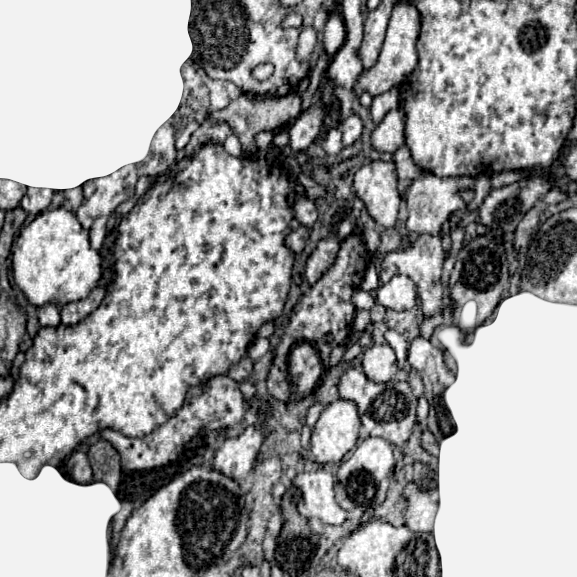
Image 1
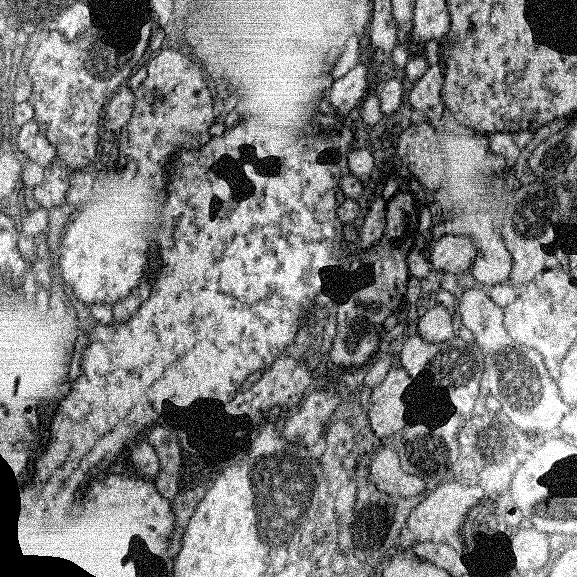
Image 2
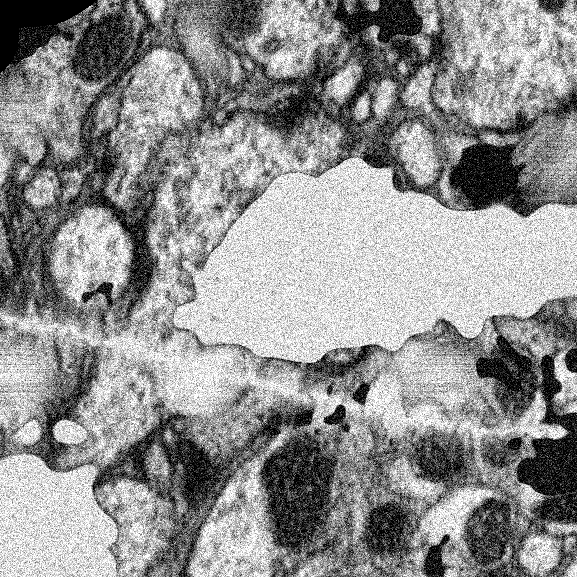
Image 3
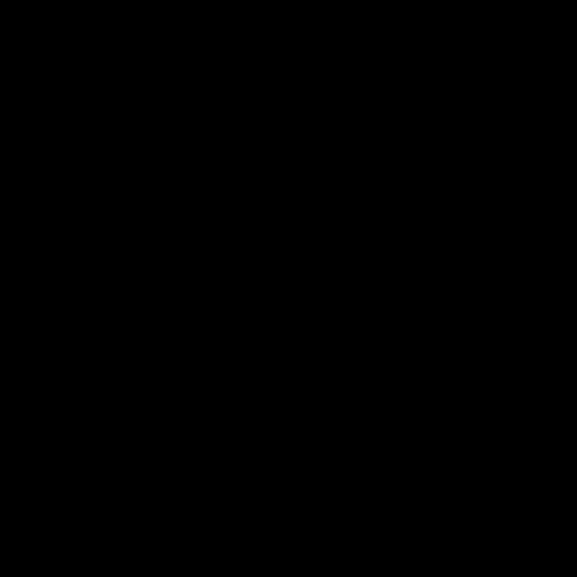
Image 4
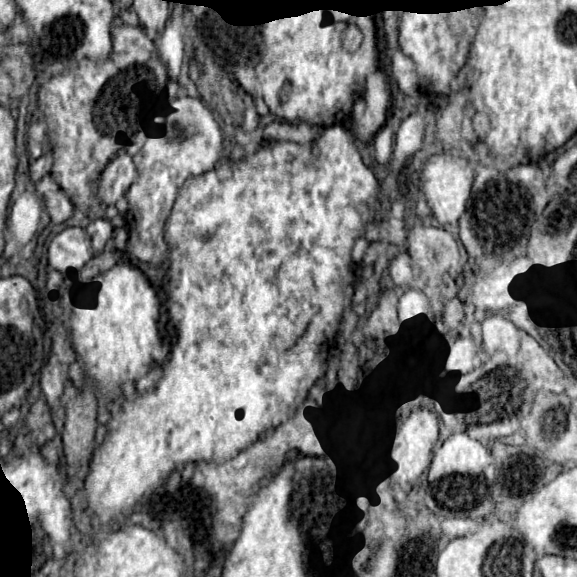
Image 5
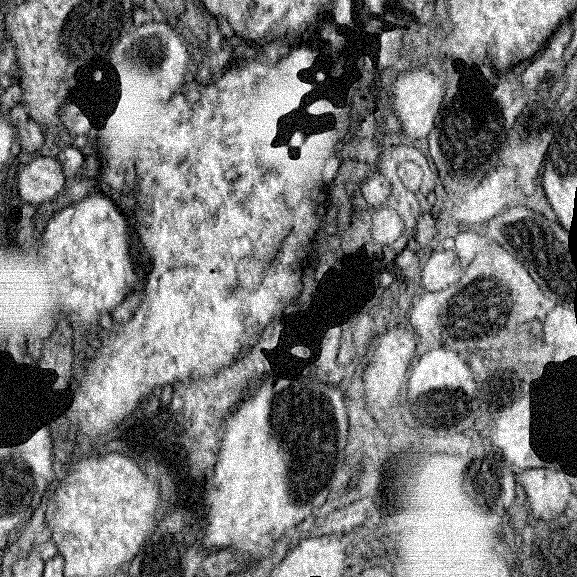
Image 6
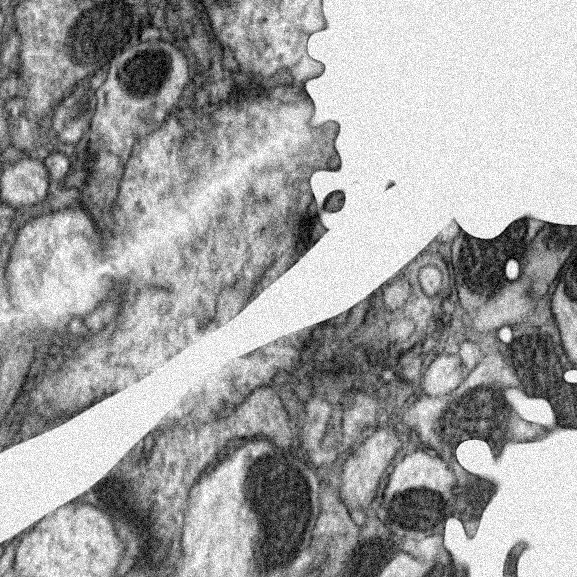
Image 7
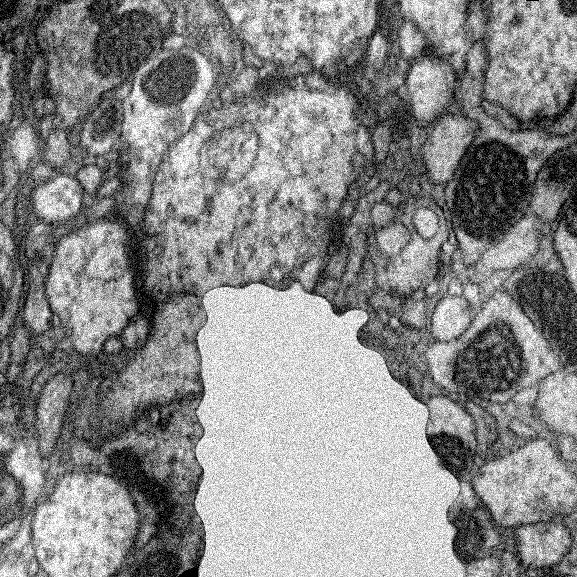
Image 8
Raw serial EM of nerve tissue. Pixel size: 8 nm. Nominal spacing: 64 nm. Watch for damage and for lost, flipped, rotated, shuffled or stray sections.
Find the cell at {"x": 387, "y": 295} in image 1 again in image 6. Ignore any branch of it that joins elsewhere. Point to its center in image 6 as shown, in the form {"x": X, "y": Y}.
{"x": 490, "y": 198}

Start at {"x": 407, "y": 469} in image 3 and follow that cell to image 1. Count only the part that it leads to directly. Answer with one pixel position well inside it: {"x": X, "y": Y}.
{"x": 314, "y": 501}

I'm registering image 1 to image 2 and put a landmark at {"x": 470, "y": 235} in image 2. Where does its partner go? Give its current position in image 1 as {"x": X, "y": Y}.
{"x": 423, "y": 275}

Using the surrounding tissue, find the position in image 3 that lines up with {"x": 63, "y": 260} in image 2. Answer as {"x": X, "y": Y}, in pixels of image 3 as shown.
{"x": 53, "y": 259}

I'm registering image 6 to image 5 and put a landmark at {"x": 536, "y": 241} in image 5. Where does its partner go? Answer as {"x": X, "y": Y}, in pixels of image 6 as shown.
{"x": 506, "y": 155}

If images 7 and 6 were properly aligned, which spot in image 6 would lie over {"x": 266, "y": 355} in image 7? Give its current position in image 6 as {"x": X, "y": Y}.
{"x": 271, "y": 287}

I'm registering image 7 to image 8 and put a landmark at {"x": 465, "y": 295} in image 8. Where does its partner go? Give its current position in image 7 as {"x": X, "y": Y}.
{"x": 460, "y": 353}

